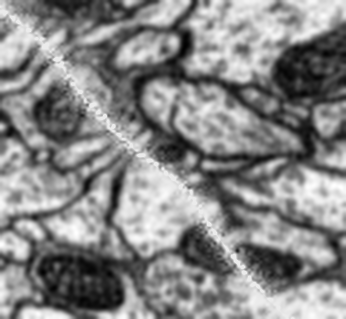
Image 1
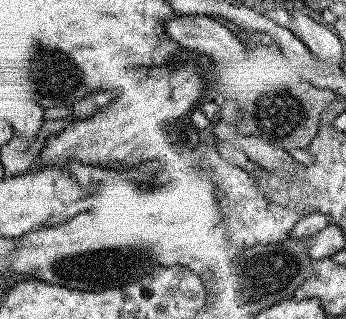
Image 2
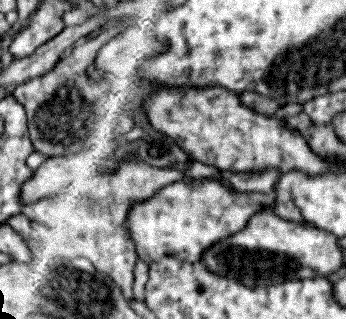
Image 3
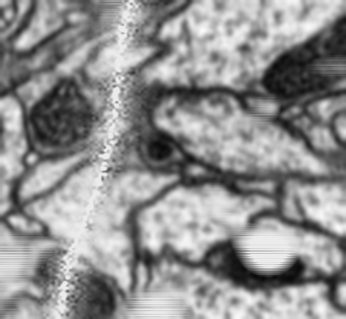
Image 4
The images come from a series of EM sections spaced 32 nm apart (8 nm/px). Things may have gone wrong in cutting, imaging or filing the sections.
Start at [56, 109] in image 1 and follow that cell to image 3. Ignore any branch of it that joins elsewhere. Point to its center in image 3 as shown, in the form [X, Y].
[61, 107]

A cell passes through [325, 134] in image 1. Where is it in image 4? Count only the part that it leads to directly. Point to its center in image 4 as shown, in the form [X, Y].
[325, 108]

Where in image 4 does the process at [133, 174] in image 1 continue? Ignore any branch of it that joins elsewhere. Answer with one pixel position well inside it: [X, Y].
[194, 220]

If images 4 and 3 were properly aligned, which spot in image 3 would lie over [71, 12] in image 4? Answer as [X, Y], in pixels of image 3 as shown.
[72, 14]

